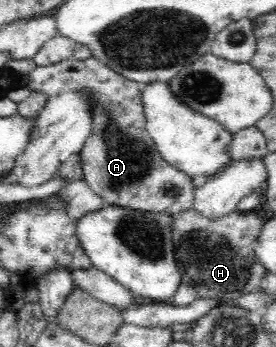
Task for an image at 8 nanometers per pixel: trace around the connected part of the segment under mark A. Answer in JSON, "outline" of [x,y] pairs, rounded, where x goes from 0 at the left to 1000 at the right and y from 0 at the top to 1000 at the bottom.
{"outline":[[[254,164],[203,184],[134,190],[98,213],[87,242],[109,265],[149,265],[181,282],[203,262],[254,259],[297,268],[326,285],[326,337],[333,337],[333,378],[293,427],[290,476],[297,476],[297,513],[319,536],[370,573],[380,591],[424,588],[486,605],[522,611],[598,611],[623,617],[638,605],[681,605],[696,594],[703,542],[692,507],[609,473],[572,438],[562,415],[529,378],[522,320],[511,285],[507,242],[406,205],[391,187],[341,164]]]}

